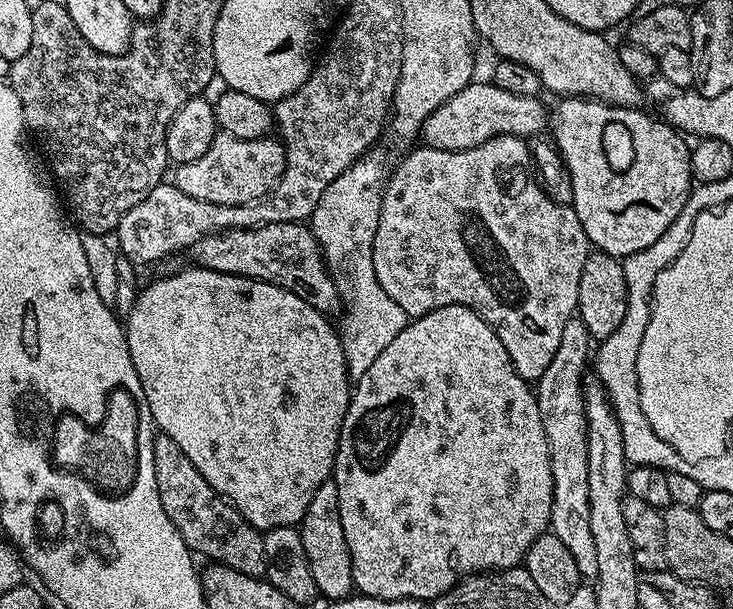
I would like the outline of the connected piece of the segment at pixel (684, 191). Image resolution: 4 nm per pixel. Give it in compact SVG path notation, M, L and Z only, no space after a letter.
M569 96L557 104L560 105L550 112L550 139L566 162L566 170L570 170L571 205L578 214L578 222L582 222L582 230L586 230L589 245L595 251L617 258L633 256L638 250L646 250L646 246L654 246L654 242L670 230L674 218L682 214L692 195L694 181L689 141L651 111L622 108L583 96Z

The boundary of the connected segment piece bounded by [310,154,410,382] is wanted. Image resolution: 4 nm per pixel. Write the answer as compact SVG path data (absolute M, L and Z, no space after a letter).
M366 154L357 159L355 163L346 169L342 174L338 174L338 178L334 178L334 182L330 182L330 186L326 186L326 190L322 190L322 198L318 198L318 206L314 206L310 217L310 227L314 238L320 247L320 253L324 256L324 264L328 267L328 273L332 275L334 286L340 295L342 305L342 313L340 324L338 320L338 331L340 333L340 341L342 342L342 350L346 354L346 366L348 367L349 381L355 382L362 378L362 374L366 374L366 370L370 370L370 365L378 359L378 354L382 354L382 350L386 350L386 346L390 346L390 342L394 342L394 338L398 338L398 334L402 334L402 330L408 325L409 316L406 310L402 310L402 306L398 306L398 302L394 302L390 298L390 294L386 294L386 290L382 290L382 286L378 286L378 274L374 274L374 234L378 234L378 214L382 210L382 198L384 197L384 185L388 183L388 177L394 167L393 161L388 161L384 156L372 156Z

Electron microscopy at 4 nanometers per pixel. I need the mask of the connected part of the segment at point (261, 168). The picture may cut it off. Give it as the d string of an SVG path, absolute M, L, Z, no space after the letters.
M217 131L210 150L206 150L202 158L179 165L175 171L174 183L182 194L190 194L190 198L216 204L219 208L237 208L239 204L261 200L280 181L284 173L284 145L276 138L247 140Z

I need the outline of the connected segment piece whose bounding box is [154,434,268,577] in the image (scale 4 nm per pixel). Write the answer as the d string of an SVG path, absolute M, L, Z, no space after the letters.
M157 434L154 438L154 482L158 482L158 498L162 498L162 510L166 510L166 518L174 522L174 530L182 534L182 542L197 557L209 556L209 561L217 564L225 564L228 568L238 570L247 576L263 577L268 571L268 559L266 558L266 546L264 545L264 532L259 528L250 526L246 518L233 506L230 500L225 500L198 474L194 462L182 454L182 449L174 443L174 438L163 434Z

